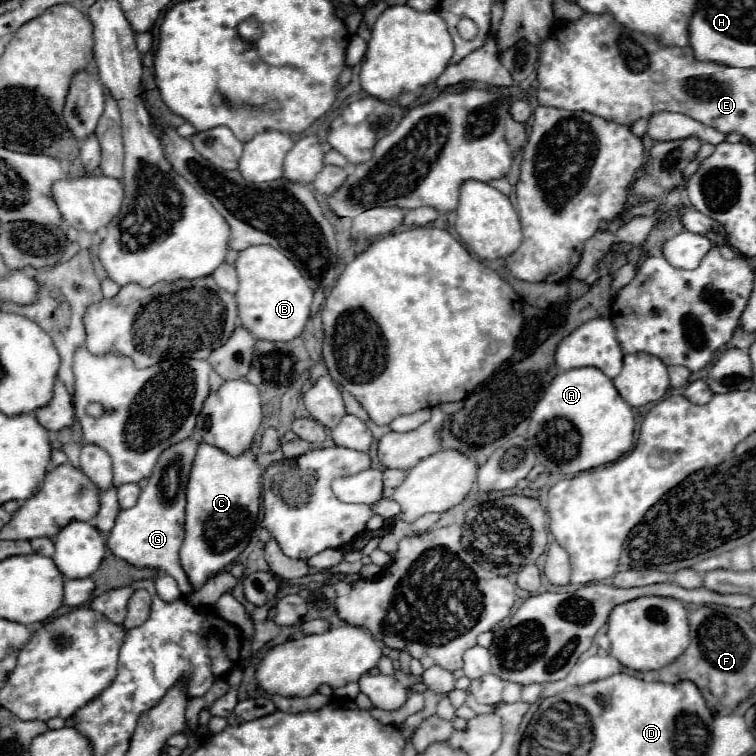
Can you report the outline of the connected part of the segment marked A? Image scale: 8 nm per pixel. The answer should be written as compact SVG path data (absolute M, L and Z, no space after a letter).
M581 367L555 375L529 417L529 445L537 461L551 473L575 475L613 463L633 447L633 409L621 399L613 381L597 367Z

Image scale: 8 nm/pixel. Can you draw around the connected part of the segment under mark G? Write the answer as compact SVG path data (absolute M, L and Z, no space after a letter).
M193 437L183 439L181 443L175 443L167 447L143 487L139 501L135 507L121 511L117 515L115 527L107 535L107 547L117 555L119 559L129 561L135 567L155 567L179 583L179 589L183 595L193 593L193 585L189 583L189 577L179 565L179 547L183 543L183 523L185 523L185 485L189 481L189 471L195 459L199 443Z

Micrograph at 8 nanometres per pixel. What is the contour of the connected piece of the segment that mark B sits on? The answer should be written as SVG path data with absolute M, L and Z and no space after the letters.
M255 245L239 253L235 269L239 277L239 289L235 297L241 325L255 339L291 341L299 337L309 319L313 291L309 289L297 267L285 255L281 255L281 251L269 245Z

